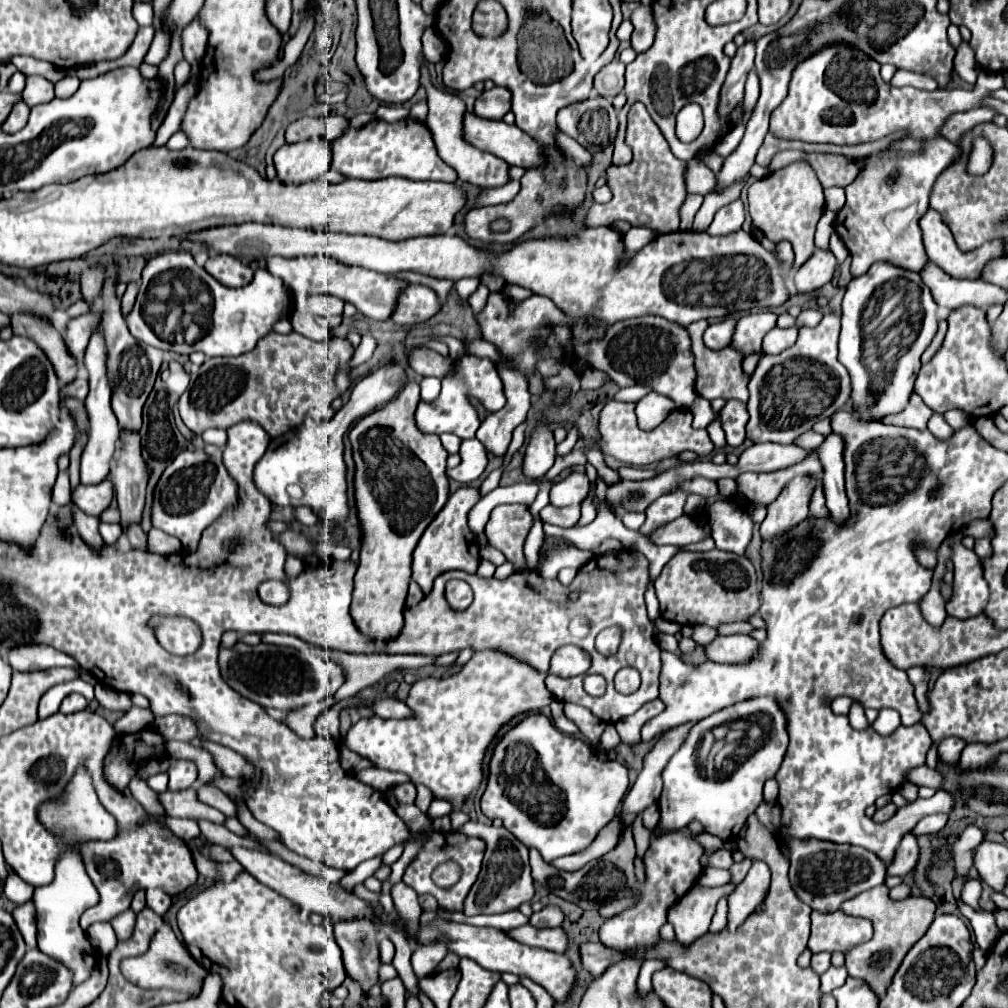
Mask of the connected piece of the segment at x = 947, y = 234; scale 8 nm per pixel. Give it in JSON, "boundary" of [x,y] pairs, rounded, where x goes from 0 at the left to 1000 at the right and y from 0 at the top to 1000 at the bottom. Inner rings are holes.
{"boundary":[[[922,208],[916,216],[914,216],[914,228],[916,228],[916,244],[918,244],[918,250],[922,254],[924,260],[928,260],[934,268],[938,268],[939,272],[943,272],[945,276],[955,276],[955,278],[971,278],[973,276],[973,270],[977,268],[977,264],[983,260],[983,258],[989,258],[989,256],[997,256],[999,250],[997,250],[997,238],[983,238],[983,240],[977,240],[975,244],[963,248],[963,250],[953,250],[951,244],[947,242],[947,236],[943,232],[943,228],[939,226],[939,222],[934,218],[934,214],[928,210],[928,208]]]}

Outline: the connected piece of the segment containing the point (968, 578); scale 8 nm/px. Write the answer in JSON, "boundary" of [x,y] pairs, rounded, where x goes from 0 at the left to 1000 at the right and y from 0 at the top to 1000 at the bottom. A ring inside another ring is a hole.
{"boundary":[[[953,540],[947,542],[945,562],[947,577],[945,589],[939,595],[939,609],[951,615],[975,609],[975,603],[981,595],[981,581],[975,573],[975,558],[965,546],[959,546]]]}

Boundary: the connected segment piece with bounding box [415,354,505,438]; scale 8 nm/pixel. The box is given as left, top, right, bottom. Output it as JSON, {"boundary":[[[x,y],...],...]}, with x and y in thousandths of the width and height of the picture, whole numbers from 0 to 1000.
{"boundary":[[[461,351],[455,357],[453,373],[439,377],[439,387],[438,387],[436,395],[430,397],[430,399],[416,399],[414,409],[412,409],[414,423],[420,429],[432,429],[432,431],[449,429],[455,435],[471,435],[471,429],[475,425],[475,415],[473,415],[471,405],[465,401],[463,393],[477,395],[481,407],[497,407],[501,403],[499,381],[497,381],[497,375],[493,371],[493,363],[491,363],[489,357]]]}

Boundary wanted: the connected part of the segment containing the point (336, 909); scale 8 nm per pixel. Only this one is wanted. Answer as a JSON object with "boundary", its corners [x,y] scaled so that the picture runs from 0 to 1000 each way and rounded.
{"boundary":[[[233,839],[229,841],[229,847],[233,849],[233,853],[249,867],[253,869],[257,875],[265,877],[267,881],[271,881],[273,885],[281,887],[283,891],[287,891],[289,895],[297,897],[301,903],[305,905],[318,905],[320,909],[328,911],[328,915],[336,913],[336,911],[350,911],[350,909],[366,909],[370,911],[370,905],[366,903],[366,897],[360,895],[358,891],[354,891],[352,887],[344,887],[336,877],[326,877],[322,871],[318,869],[309,869],[303,867],[301,863],[297,863],[295,859],[279,853],[273,847],[261,845],[261,843],[249,843],[249,841],[241,841],[241,839]]]}

